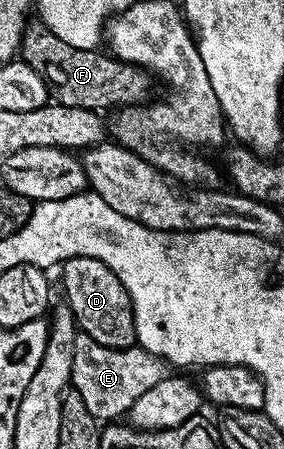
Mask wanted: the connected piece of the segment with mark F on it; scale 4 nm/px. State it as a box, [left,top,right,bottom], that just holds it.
[19,18,155,110]

